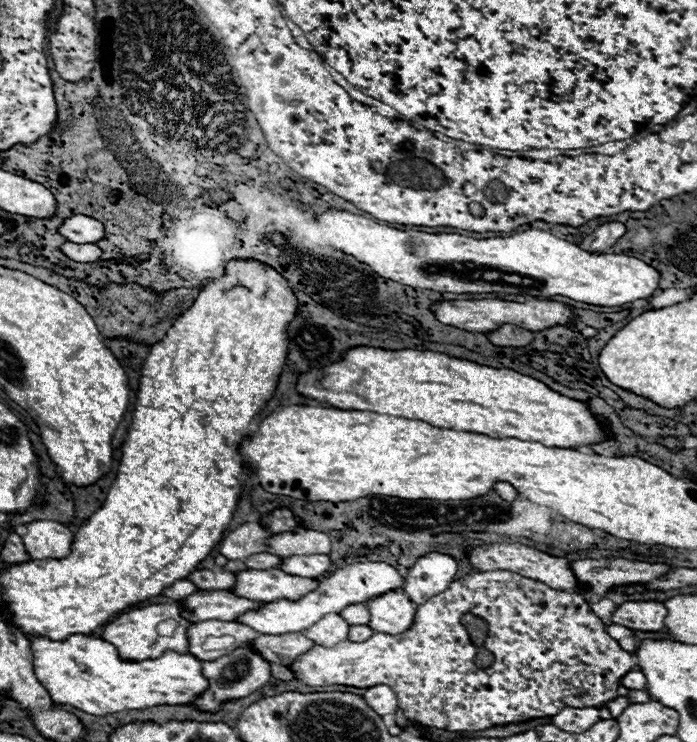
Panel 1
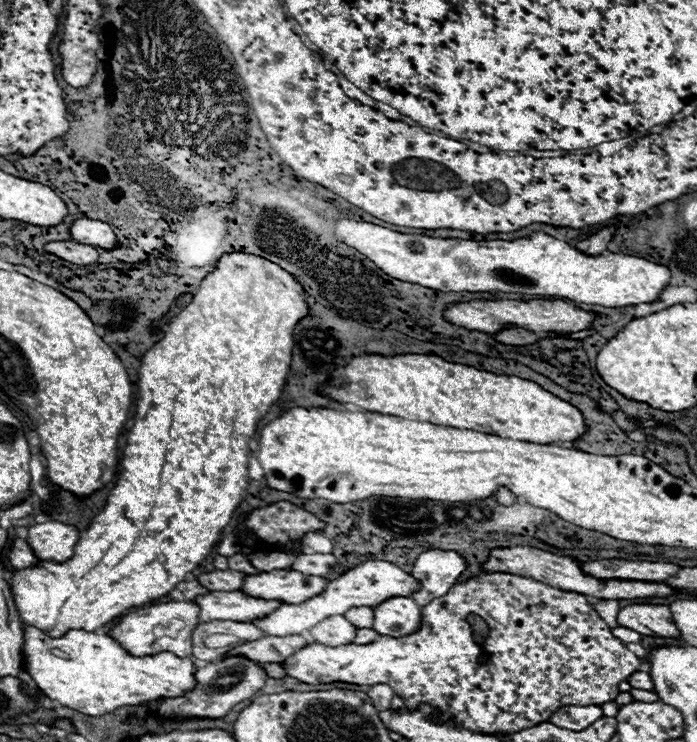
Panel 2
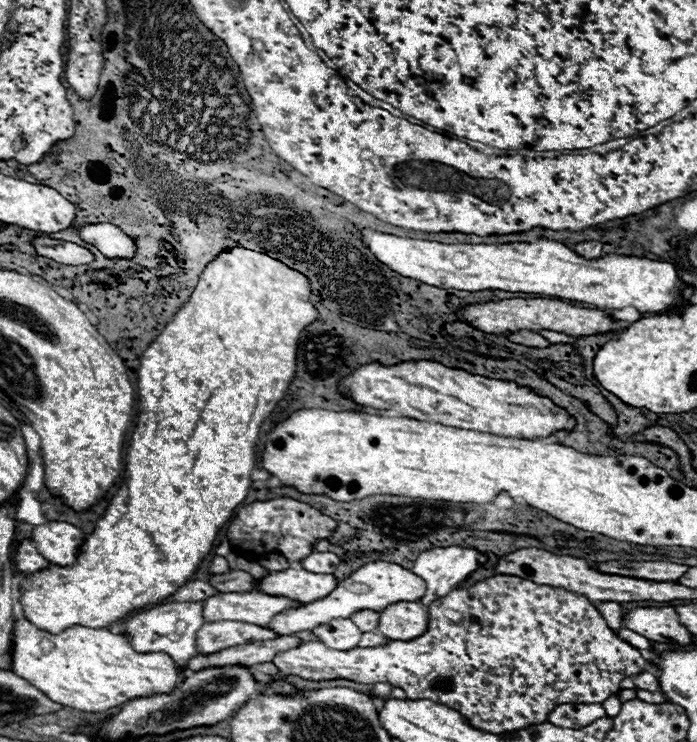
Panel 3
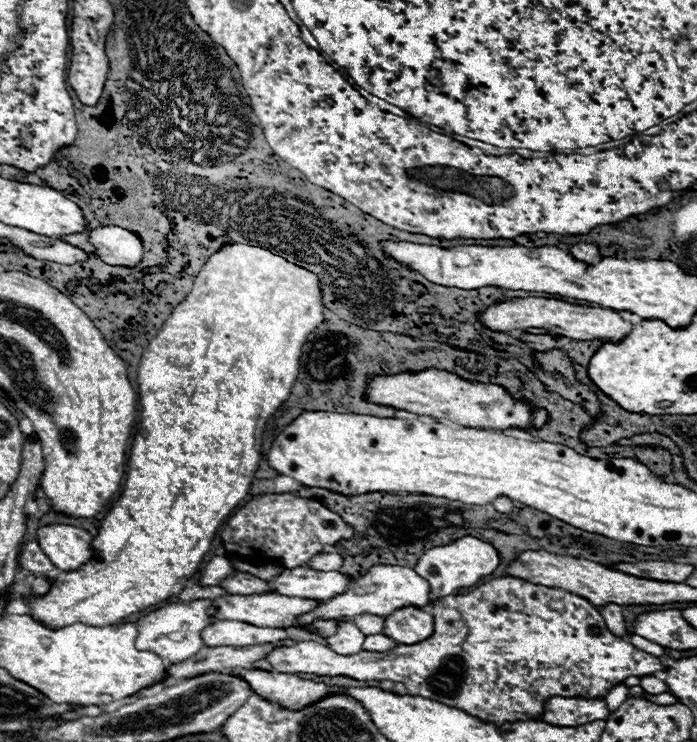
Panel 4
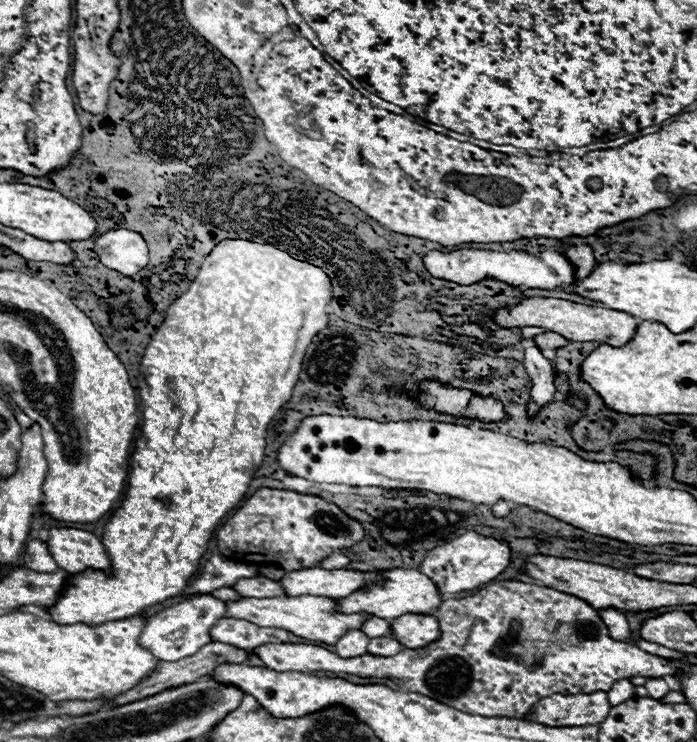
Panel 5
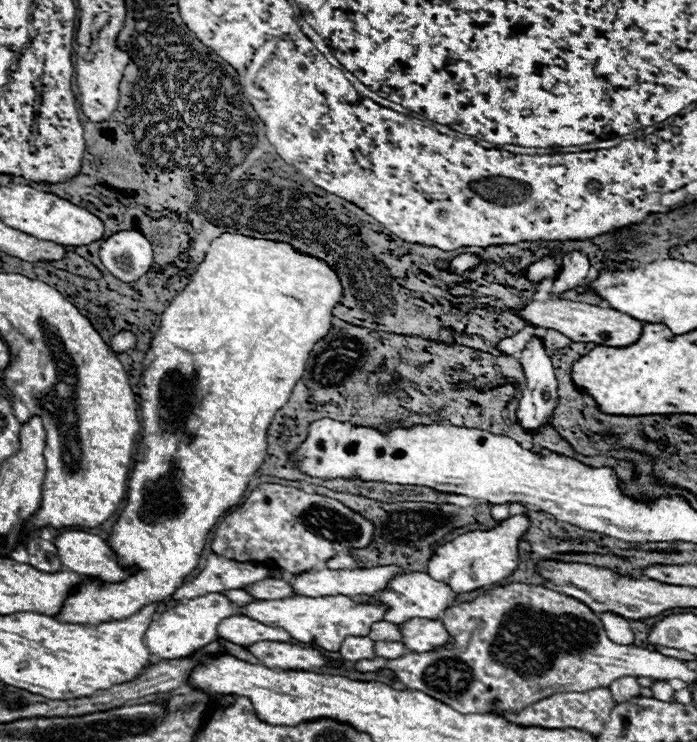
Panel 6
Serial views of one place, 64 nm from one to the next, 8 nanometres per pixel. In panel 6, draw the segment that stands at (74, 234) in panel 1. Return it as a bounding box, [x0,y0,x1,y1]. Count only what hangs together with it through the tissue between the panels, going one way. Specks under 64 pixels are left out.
[98,230,152,282]

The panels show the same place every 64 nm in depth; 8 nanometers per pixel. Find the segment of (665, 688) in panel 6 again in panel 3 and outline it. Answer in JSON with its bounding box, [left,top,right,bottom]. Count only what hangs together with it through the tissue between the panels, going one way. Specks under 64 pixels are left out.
[634,672,658,692]

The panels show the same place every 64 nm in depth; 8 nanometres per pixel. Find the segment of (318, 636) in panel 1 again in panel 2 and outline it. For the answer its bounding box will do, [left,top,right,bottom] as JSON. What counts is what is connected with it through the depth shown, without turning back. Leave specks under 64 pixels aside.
[308,616,356,646]

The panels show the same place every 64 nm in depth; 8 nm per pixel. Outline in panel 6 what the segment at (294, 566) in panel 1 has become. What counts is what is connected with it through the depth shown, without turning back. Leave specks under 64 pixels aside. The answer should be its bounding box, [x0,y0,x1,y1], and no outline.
[324,554,356,570]

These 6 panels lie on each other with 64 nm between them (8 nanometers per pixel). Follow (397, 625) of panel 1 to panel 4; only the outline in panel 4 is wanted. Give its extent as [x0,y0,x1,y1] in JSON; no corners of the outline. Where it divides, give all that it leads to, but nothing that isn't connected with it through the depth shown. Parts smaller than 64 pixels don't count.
[384,606,434,644]

